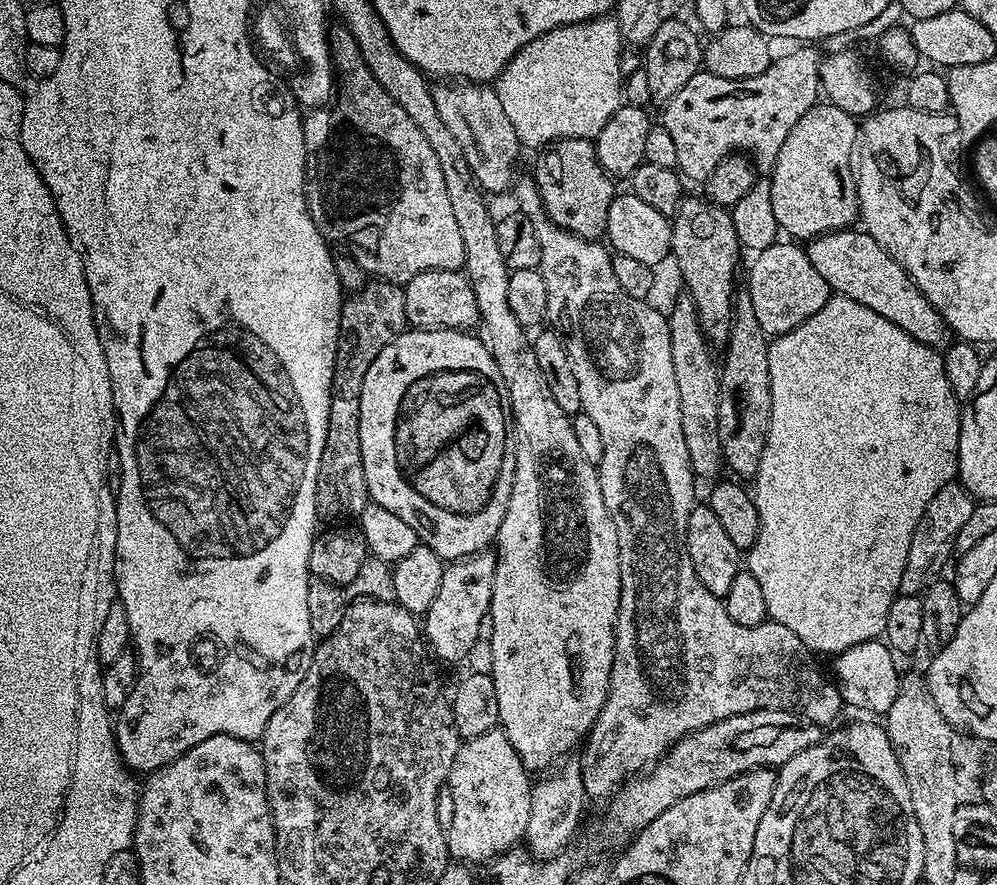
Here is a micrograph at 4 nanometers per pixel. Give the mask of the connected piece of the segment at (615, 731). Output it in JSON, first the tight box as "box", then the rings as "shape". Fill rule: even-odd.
{"box":[514,175,842,801],"shape":[[[521,175],[514,184],[515,207],[526,218],[530,218],[530,222],[534,222],[534,234],[538,234],[538,246],[542,246],[539,269],[542,278],[546,278],[547,323],[564,339],[568,357],[574,366],[574,378],[578,378],[578,394],[582,394],[582,410],[598,426],[598,431],[602,434],[602,462],[598,465],[602,498],[614,522],[614,530],[618,530],[620,609],[616,615],[614,662],[610,674],[608,697],[598,718],[592,723],[592,730],[588,733],[586,743],[583,745],[583,748],[585,747],[584,760],[582,759],[580,773],[584,783],[585,797],[589,801],[604,799],[607,801],[625,780],[651,768],[682,737],[702,730],[714,722],[722,722],[726,718],[734,718],[758,710],[782,710],[793,712],[798,718],[804,719],[805,716],[816,724],[835,725],[839,721],[836,719],[840,716],[840,708],[842,709],[840,692],[829,677],[827,680],[820,673],[819,666],[812,661],[815,660],[813,653],[809,652],[802,638],[798,638],[798,634],[786,630],[786,626],[781,624],[765,622],[758,626],[738,626],[738,622],[730,622],[730,614],[726,614],[723,599],[710,594],[710,590],[706,590],[706,586],[698,582],[698,574],[694,574],[694,562],[690,562],[690,554],[686,550],[686,522],[690,522],[692,509],[698,503],[698,497],[696,497],[698,480],[692,474],[690,454],[686,450],[686,437],[682,434],[682,402],[678,394],[678,378],[674,378],[674,353],[670,350],[670,326],[667,315],[663,311],[660,313],[658,309],[651,308],[648,300],[630,298],[630,294],[626,294],[626,290],[618,286],[618,277],[614,275],[612,265],[613,253],[603,243],[576,236],[557,226],[546,214],[535,179],[531,175],[523,176]]]}

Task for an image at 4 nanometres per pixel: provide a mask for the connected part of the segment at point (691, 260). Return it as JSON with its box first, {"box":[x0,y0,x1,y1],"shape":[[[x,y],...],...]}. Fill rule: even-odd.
{"box":[671,195,742,345],"shape":[[[689,195],[680,204],[680,210],[672,220],[672,251],[671,259],[676,259],[680,267],[680,276],[684,279],[687,295],[696,303],[696,313],[700,329],[713,345],[723,345],[728,339],[728,332],[732,329],[732,298],[737,291],[736,267],[740,264],[742,249],[738,242],[738,234],[734,234],[734,222],[731,211],[727,207],[712,204],[711,201],[699,195]]]}

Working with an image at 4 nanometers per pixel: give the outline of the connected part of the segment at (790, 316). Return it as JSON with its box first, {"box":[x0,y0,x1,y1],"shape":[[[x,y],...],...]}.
{"box":[746,242,830,338],"shape":[[[777,242],[771,244],[766,250],[755,253],[753,260],[756,261],[753,262],[752,269],[748,272],[746,291],[750,294],[750,302],[754,302],[754,314],[758,317],[758,326],[762,326],[765,336],[769,338],[786,334],[802,322],[806,322],[806,318],[810,318],[810,314],[818,314],[818,310],[822,310],[822,306],[826,306],[830,295],[826,278],[822,278],[822,274],[818,274],[818,270],[814,270],[807,251],[799,243],[787,243]]]}

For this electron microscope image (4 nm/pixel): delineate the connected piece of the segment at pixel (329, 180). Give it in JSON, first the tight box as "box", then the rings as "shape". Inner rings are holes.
{"box":[303,26,466,285],"shape":[[[336,26],[328,33],[328,49],[332,52],[332,67],[337,73],[344,75],[344,85],[339,85],[338,95],[327,106],[313,108],[303,117],[304,141],[306,142],[306,170],[304,171],[304,197],[310,218],[314,226],[324,235],[325,240],[335,242],[341,240],[348,244],[347,251],[358,262],[358,266],[367,273],[369,277],[388,280],[391,284],[405,285],[410,278],[422,274],[426,270],[450,270],[459,272],[464,267],[466,250],[462,246],[462,234],[458,231],[458,218],[454,218],[454,210],[450,207],[450,198],[446,194],[446,182],[442,178],[442,166],[438,162],[438,154],[426,142],[426,134],[418,130],[418,125],[390,98],[390,94],[370,74],[370,70],[364,65],[362,54],[358,50],[358,42],[354,42],[354,34],[343,26]]]}

